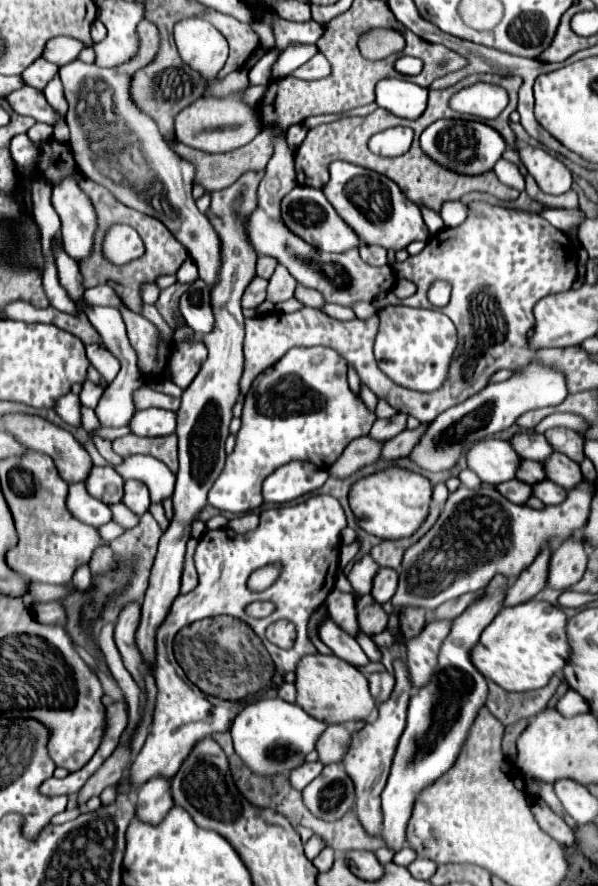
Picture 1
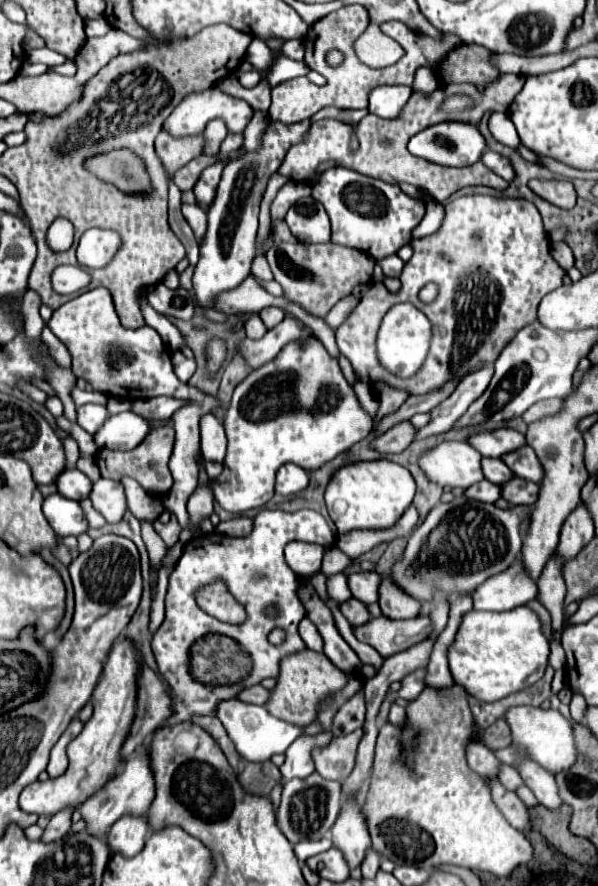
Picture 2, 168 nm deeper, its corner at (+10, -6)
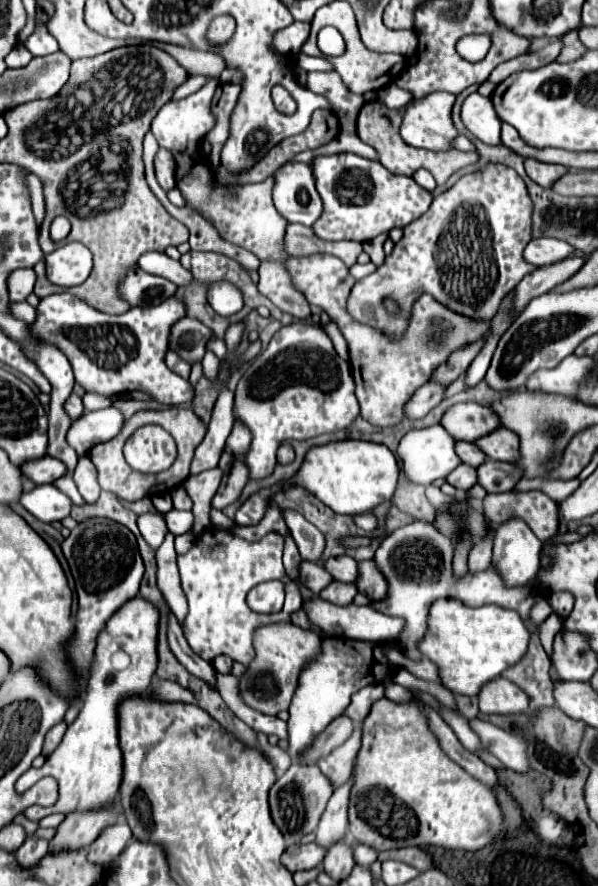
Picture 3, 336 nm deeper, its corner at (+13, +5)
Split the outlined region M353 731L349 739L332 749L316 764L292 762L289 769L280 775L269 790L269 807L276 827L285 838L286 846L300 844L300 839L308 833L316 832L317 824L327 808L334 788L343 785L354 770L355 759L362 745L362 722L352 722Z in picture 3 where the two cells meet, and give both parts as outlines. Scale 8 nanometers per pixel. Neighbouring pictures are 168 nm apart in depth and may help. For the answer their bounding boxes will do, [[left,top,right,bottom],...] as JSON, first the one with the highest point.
[[317,722,362,788],[269,762,334,846]]

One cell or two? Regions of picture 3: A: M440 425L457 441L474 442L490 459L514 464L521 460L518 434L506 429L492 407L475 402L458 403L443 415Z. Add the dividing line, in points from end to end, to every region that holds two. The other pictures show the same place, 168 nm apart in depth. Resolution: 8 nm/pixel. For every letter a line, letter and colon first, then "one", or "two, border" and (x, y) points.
A: two, border (503, 427), (496, 428), (489, 434), (484, 434), (473, 441)

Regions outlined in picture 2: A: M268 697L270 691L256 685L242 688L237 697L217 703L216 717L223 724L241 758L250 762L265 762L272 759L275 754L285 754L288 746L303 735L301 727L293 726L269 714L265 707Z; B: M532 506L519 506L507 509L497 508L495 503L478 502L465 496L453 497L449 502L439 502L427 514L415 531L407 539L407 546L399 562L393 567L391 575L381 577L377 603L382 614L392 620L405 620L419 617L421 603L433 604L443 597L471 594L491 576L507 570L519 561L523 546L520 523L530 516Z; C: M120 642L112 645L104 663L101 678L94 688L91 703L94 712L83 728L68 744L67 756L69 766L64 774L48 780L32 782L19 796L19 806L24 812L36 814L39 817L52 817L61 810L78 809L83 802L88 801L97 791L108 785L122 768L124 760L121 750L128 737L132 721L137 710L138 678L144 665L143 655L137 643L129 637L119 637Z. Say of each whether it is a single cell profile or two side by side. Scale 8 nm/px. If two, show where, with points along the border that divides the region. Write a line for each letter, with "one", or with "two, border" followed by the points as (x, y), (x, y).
A: two, border (237, 696), (245, 703), (264, 706)
B: two, border (391, 574), (391, 578), (402, 589), (421, 602)
C: one

